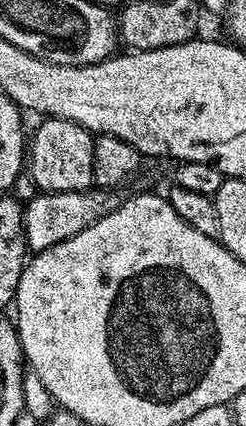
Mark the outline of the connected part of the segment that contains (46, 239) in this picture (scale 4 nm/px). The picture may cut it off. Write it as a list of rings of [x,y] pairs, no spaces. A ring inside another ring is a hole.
[[[111,188],[36,193],[36,198],[31,203],[26,203],[23,212],[23,231],[27,237],[28,251],[38,252],[45,248],[53,248],[53,244],[61,244],[77,236],[77,232],[85,232],[85,228],[97,224],[97,220],[109,216],[109,212],[118,208],[121,198],[115,194],[118,193]]]

